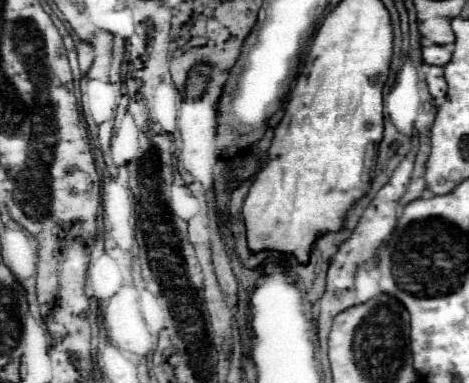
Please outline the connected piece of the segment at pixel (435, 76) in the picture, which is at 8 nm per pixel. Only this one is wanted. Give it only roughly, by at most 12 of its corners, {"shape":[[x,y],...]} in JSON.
{"shape":[[425,67],[429,93],[433,97],[447,95],[443,67]]}

